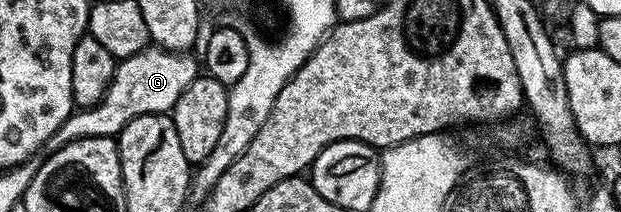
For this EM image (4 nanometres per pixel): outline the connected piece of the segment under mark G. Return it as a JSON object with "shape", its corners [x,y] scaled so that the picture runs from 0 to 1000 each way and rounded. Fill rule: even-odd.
{"shape":[[[243,217],[203,283],[188,288],[184,363],[164,476],[147,509],[114,528],[113,552],[90,613],[79,693],[101,698],[110,670],[134,651],[188,646],[200,594],[213,575],[213,557],[225,557],[232,538],[272,533],[290,443],[296,443],[296,425],[303,425],[306,392],[322,354],[320,288],[317,302],[309,269],[296,245],[269,245],[264,226]]]}

